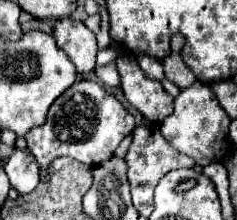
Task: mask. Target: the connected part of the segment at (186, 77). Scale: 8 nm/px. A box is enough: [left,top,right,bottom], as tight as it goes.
[162,33,196,89]

